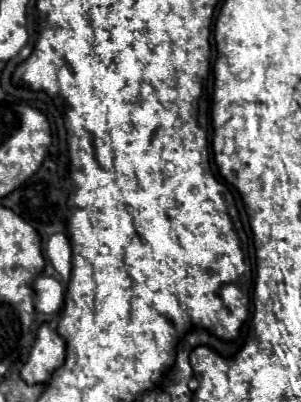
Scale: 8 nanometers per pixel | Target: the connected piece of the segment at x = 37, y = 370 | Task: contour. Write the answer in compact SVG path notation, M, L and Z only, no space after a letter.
M42 324L38 328L36 342L32 346L30 358L20 370L20 376L26 384L46 384L56 368L64 364L66 358L66 342L60 334L50 328L50 324Z

